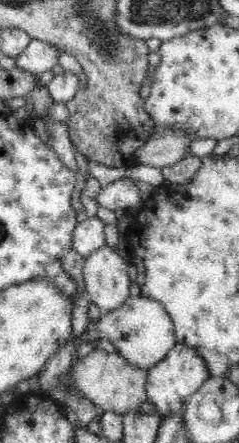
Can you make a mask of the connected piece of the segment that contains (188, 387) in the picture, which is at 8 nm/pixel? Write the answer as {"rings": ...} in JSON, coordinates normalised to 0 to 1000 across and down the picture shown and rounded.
{"rings":[[[732,777],[732,783],[699,797],[690,810],[619,833],[611,865],[611,901],[640,910],[669,941],[699,941],[707,932],[766,928],[778,901],[808,892],[879,853],[862,815],[820,788],[766,777]]]}

